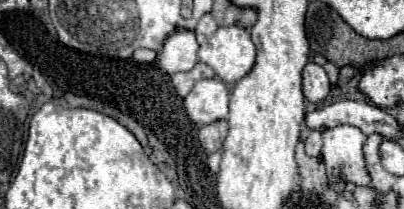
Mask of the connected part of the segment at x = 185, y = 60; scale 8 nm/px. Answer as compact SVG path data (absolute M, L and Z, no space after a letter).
M180 29L166 39L162 51L158 53L158 65L168 75L190 71L198 61L196 53L198 53L198 41L194 33Z

